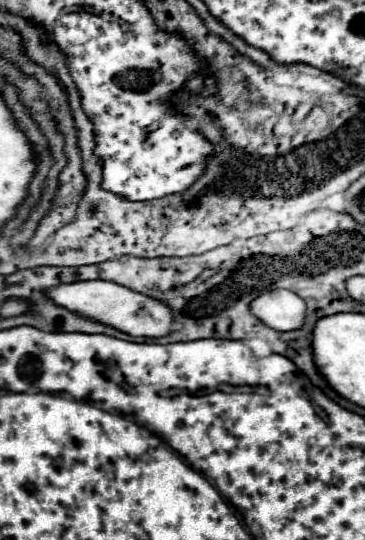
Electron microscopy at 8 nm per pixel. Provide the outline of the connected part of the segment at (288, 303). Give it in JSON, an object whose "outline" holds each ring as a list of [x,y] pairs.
{"outline":[[[270,290],[250,302],[250,312],[278,332],[298,330],[306,316],[306,304],[292,290]]]}

